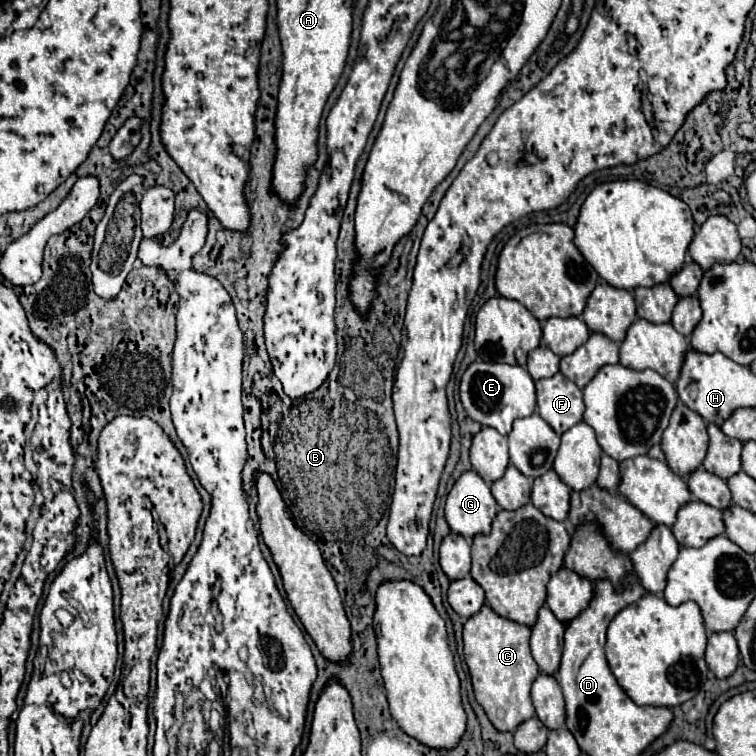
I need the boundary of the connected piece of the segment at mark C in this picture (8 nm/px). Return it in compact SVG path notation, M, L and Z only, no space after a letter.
M483 605L481 611L469 617L463 627L465 663L469 667L475 699L485 709L495 729L513 733L517 725L535 715L529 691L539 675L539 667L531 657L529 637L529 627L499 617L489 605Z

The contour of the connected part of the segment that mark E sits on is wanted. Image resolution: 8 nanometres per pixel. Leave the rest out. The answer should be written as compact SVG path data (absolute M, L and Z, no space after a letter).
M475 361L469 365L469 369L463 373L461 385L461 401L465 407L465 413L485 425L497 429L501 435L507 435L511 431L511 425L515 419L529 417L535 411L537 399L535 399L535 385L531 375L519 367L519 365L501 365L501 363L483 363Z

